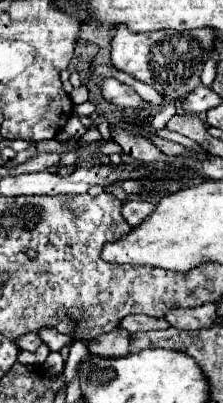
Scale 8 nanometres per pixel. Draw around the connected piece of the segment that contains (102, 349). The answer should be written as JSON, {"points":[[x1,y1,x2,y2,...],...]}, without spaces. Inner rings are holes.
{"points":[[116,328,108,334,100,334,100,338,94,338,88,344,88,350,102,358,114,358,114,356,126,356,130,344,130,334,122,328]]}

